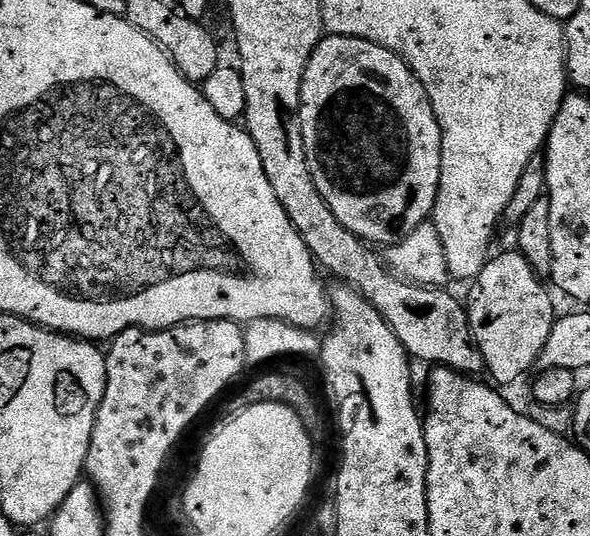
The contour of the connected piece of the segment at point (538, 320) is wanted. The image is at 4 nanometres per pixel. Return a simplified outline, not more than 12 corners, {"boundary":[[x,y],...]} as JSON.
{"boundary":[[518,250],[492,255],[465,300],[486,375],[538,365],[557,311]]}

